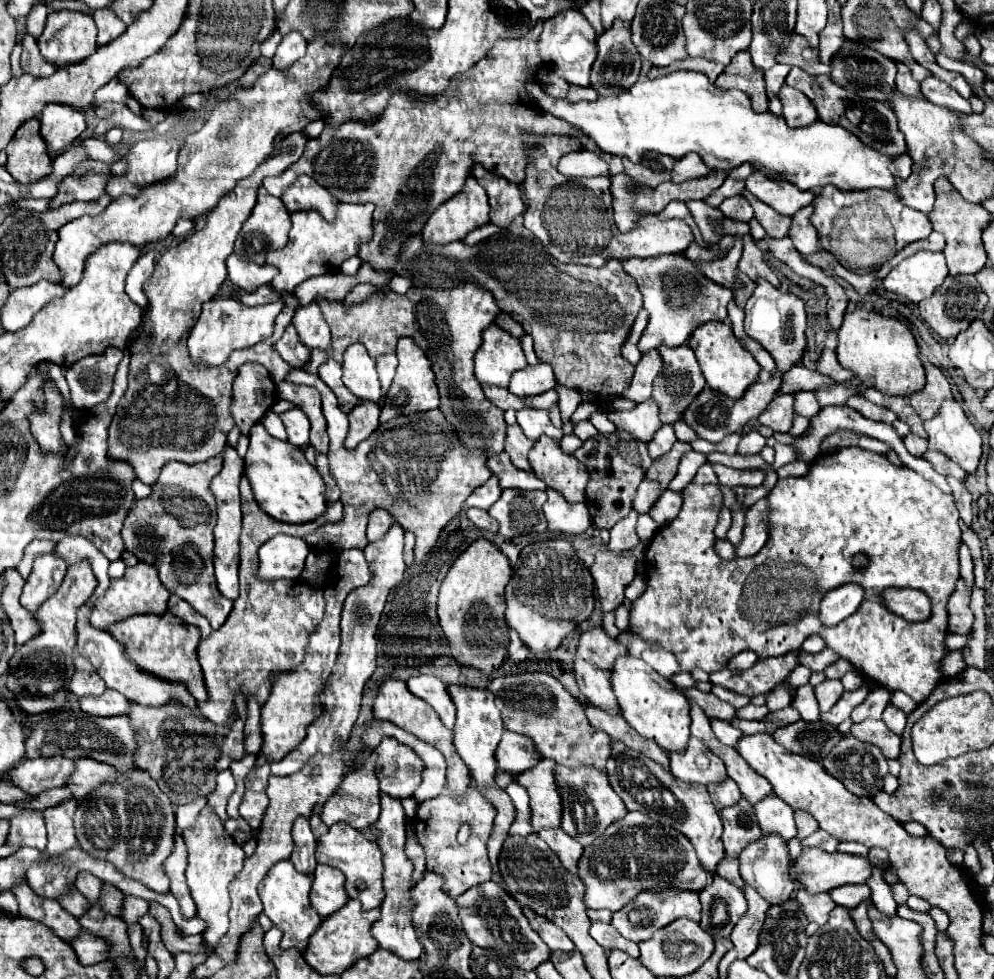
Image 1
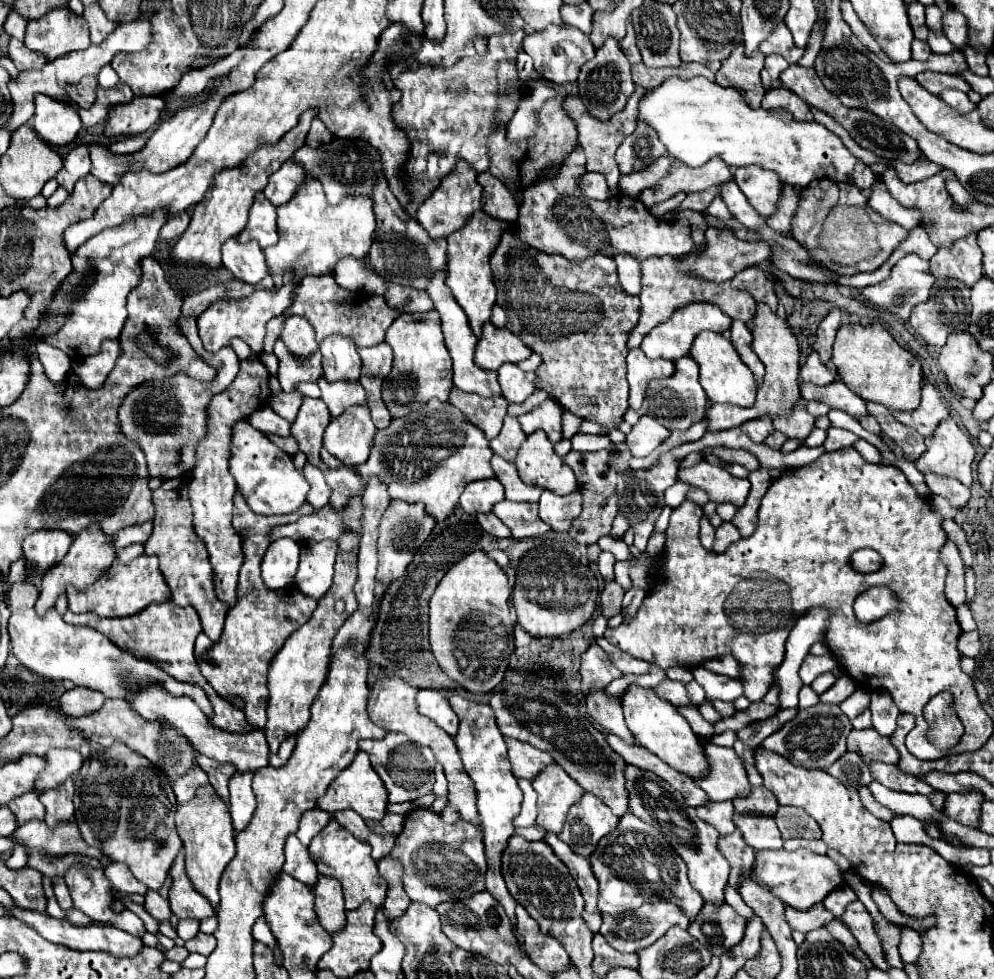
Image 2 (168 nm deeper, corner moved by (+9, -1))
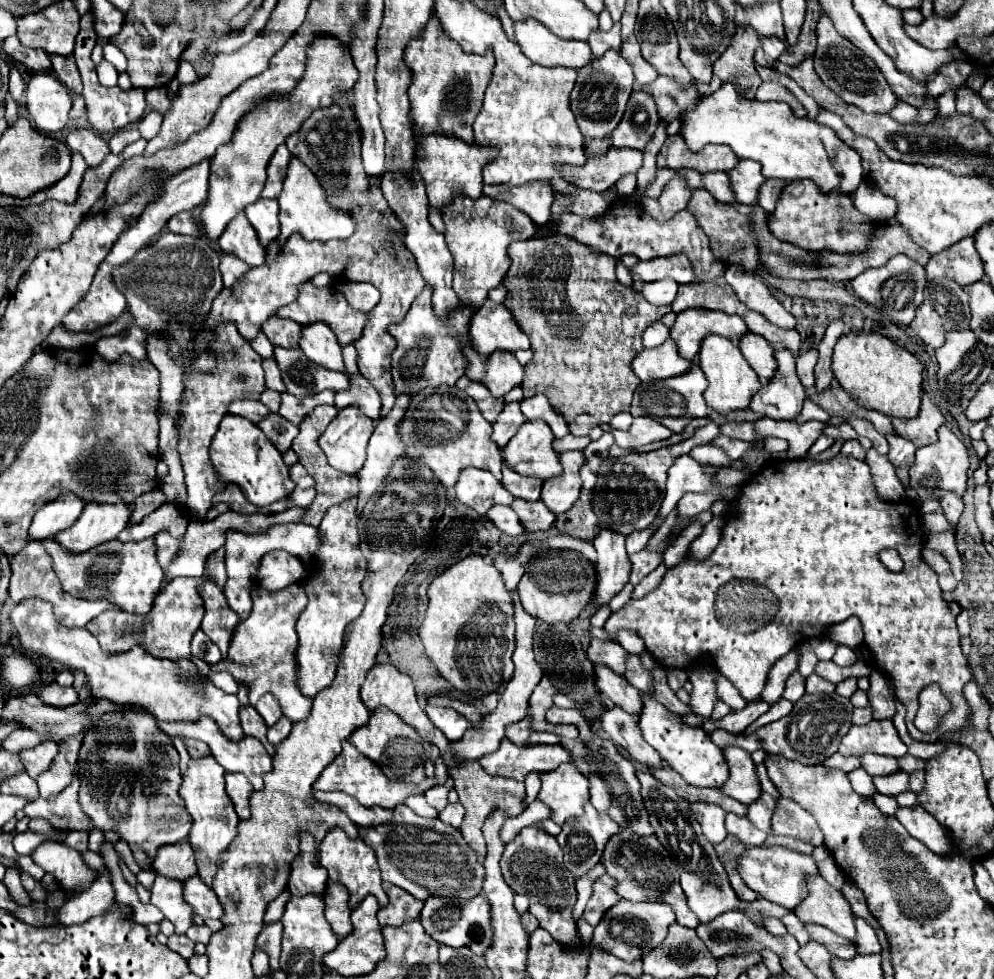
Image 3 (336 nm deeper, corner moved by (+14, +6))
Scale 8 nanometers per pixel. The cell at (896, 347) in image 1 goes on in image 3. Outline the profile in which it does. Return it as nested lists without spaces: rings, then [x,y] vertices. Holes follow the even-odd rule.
[[[858,331],[842,335],[834,347],[832,371],[850,397],[868,409],[902,419],[910,419],[918,413],[922,393],[922,365],[912,353],[880,333]]]

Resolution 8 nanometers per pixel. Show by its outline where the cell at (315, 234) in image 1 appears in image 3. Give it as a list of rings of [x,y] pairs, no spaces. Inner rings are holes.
[[[292,157],[288,165],[284,189],[278,197],[278,203],[280,203],[280,235],[266,247],[266,263],[272,263],[278,257],[282,243],[292,233],[300,233],[304,239],[326,243],[330,239],[348,239],[356,229],[354,215],[346,209],[336,209],[334,205],[330,205],[324,187],[316,179],[316,175],[298,157]]]

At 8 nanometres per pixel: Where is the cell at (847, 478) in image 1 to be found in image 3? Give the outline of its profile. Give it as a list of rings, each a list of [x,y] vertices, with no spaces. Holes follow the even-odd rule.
[[[842,453],[834,455],[830,461],[816,461],[816,459],[810,459],[810,457],[806,457],[806,459],[786,459],[786,461],[784,459],[770,459],[768,465],[760,467],[760,473],[756,473],[740,489],[740,497],[734,501],[734,505],[730,505],[730,517],[724,525],[722,539],[720,539],[718,547],[714,549],[714,553],[706,559],[694,559],[690,553],[686,553],[686,557],[676,567],[668,569],[662,583],[652,593],[648,593],[644,599],[630,599],[618,613],[612,613],[610,619],[604,625],[604,631],[610,635],[612,641],[618,639],[620,629],[634,631],[638,637],[642,637],[648,653],[656,659],[656,663],[664,665],[664,667],[684,669],[684,667],[690,667],[690,663],[696,663],[700,657],[708,657],[708,659],[712,659],[714,667],[728,681],[732,681],[732,685],[740,691],[740,695],[746,701],[758,701],[760,695],[762,695],[762,689],[766,685],[768,671],[772,669],[772,665],[780,657],[784,657],[788,651],[792,651],[798,641],[808,639],[808,637],[816,637],[816,629],[824,629],[824,623],[826,623],[826,629],[828,629],[830,625],[836,625],[836,623],[856,615],[862,621],[862,627],[864,627],[862,647],[870,653],[872,661],[890,677],[890,681],[894,685],[896,699],[904,707],[908,707],[908,721],[906,721],[908,733],[916,741],[934,743],[934,741],[940,739],[940,735],[944,735],[948,731],[960,733],[968,727],[968,723],[972,719],[972,709],[968,707],[968,701],[964,699],[962,689],[972,679],[972,673],[970,673],[968,661],[966,661],[966,657],[962,655],[962,649],[960,649],[960,633],[956,629],[956,615],[950,611],[948,603],[942,599],[942,589],[938,585],[938,577],[936,577],[934,569],[922,559],[922,547],[924,547],[924,529],[920,525],[920,513],[916,511],[916,507],[912,503],[906,503],[906,501],[898,501],[898,503],[882,501],[882,497],[878,495],[878,491],[874,487],[874,479],[872,479],[872,473],[870,473],[870,467],[868,467],[866,461],[860,461],[860,459],[854,459],[854,457],[848,457],[848,455],[842,455]],[[882,549],[896,549],[900,553],[900,557],[904,561],[904,569],[900,573],[892,573],[892,571],[884,569],[884,565],[878,561],[878,551],[882,551]],[[930,683],[938,683],[944,689],[944,695],[952,703],[952,711],[942,719],[942,731],[936,731],[934,735],[922,735],[914,727],[914,717],[916,717],[916,711],[918,711],[918,691],[924,689]]]

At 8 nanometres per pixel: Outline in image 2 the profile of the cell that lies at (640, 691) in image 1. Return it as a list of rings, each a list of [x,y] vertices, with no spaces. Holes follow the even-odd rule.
[[[633,686],[621,698],[621,704],[625,712],[625,722],[643,748],[659,756],[665,764],[669,764],[677,772],[691,776],[693,780],[699,780],[705,774],[709,774],[709,762],[705,756],[703,740],[691,730],[689,722],[677,712],[677,708],[673,708],[673,704],[657,698],[653,690],[643,690],[639,686]]]

